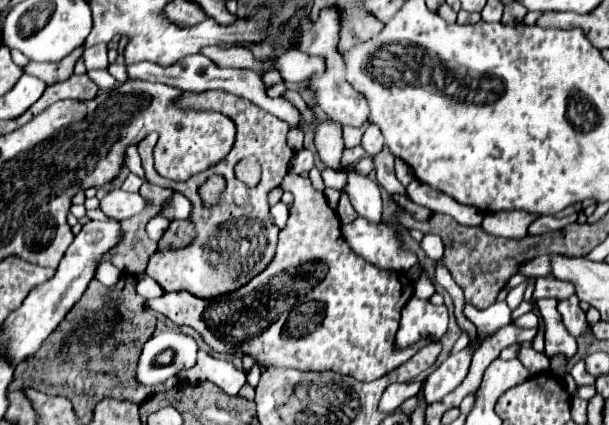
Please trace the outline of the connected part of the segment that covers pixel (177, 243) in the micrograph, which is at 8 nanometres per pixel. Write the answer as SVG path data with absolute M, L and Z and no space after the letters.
M176 220L171 222L171 225L177 222L180 222L180 225L177 225L177 227L174 228L169 227L167 233L162 236L158 242L158 249L162 250L169 247L182 248L194 240L196 237L194 227L186 220Z

